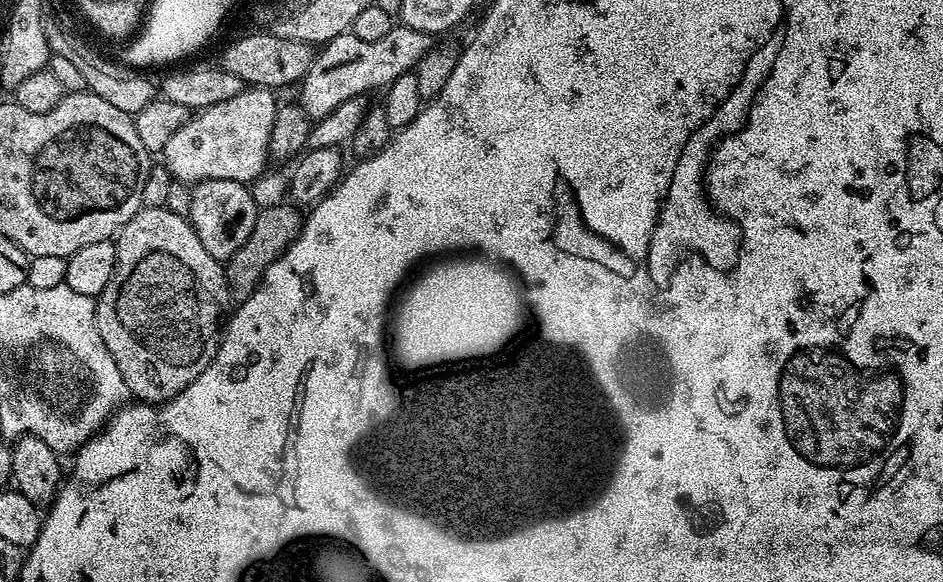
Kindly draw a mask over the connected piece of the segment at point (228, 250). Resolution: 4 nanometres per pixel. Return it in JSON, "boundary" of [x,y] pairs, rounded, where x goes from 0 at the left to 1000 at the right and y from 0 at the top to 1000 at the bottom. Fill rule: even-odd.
{"boundary":[[[231,306],[214,309],[204,323],[204,345],[198,376],[210,402],[214,423],[218,423],[218,431],[229,447],[241,450],[257,423],[257,416],[265,409],[265,395],[269,395],[273,363],[274,356],[266,338],[263,316]]]}

